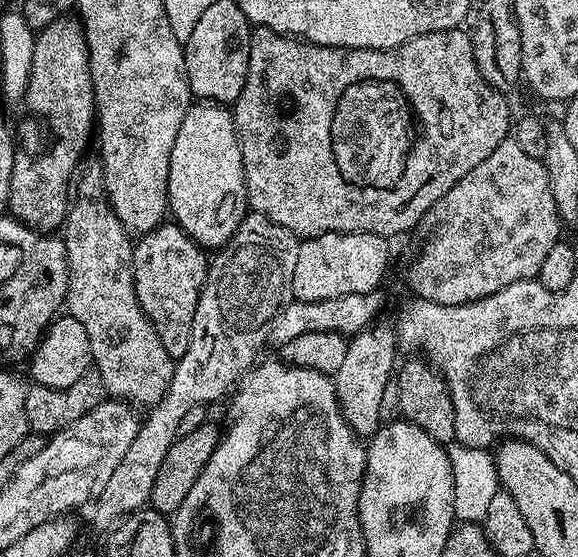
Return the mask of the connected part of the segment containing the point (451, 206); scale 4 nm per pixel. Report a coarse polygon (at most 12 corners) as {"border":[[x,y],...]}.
{"border":[[513,138],[429,213],[407,284],[445,306],[536,279],[561,240]]}

